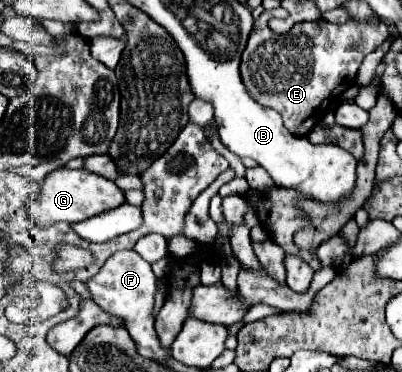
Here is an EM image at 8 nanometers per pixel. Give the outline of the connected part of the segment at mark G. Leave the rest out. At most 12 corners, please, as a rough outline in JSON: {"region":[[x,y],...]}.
{"region":[[59,169],[27,203],[41,225],[77,223],[125,203],[89,171]]}

